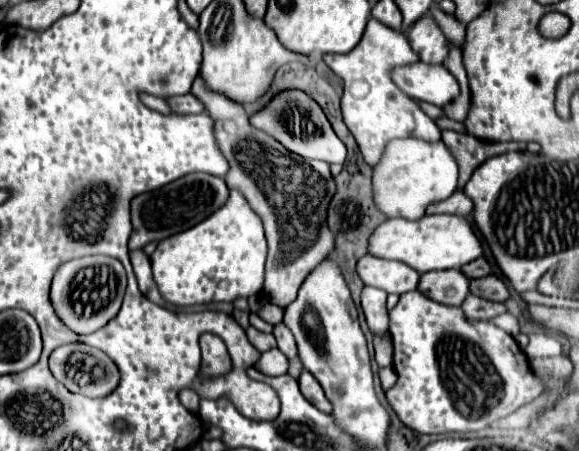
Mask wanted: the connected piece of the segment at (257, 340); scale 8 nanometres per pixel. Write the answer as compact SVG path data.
M253 326L247 328L247 338L249 338L249 342L251 342L259 352L265 352L265 350L267 350L267 342L275 342L275 336L273 336L273 334L259 332L259 330L255 330Z

